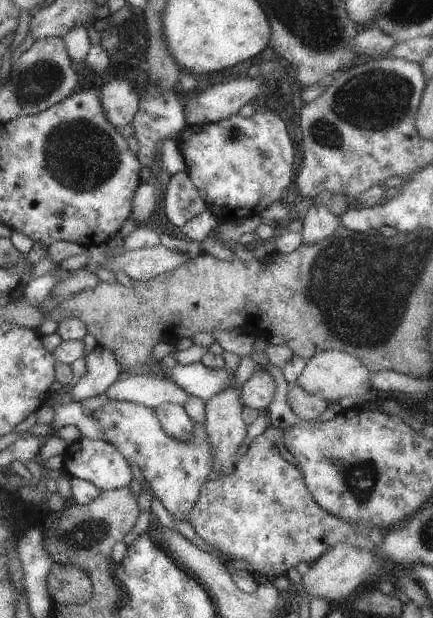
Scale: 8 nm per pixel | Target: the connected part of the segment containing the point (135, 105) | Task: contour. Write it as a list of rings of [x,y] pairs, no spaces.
[[[126,78],[108,80],[101,88],[101,101],[108,121],[117,128],[132,124],[139,110],[138,90]]]

